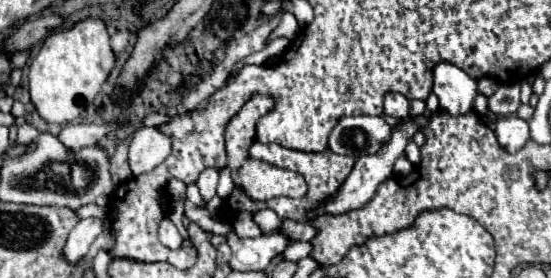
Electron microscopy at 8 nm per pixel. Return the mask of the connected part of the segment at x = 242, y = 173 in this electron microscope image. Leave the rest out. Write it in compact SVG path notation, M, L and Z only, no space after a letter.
M255 94L251 100L243 104L243 108L229 120L225 128L225 146L227 146L227 160L229 170L233 176L233 182L251 198L251 200L271 200L275 196L287 196L287 198L303 198L307 194L307 184L301 174L275 168L263 160L255 160L249 156L249 146L255 142L255 126L257 122L275 108L275 100L271 96L259 96Z

